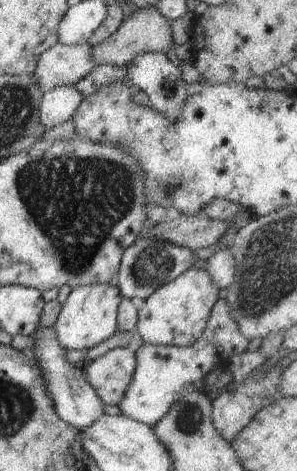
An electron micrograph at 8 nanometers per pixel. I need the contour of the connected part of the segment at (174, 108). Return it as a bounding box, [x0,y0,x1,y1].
[127,53,188,120]

